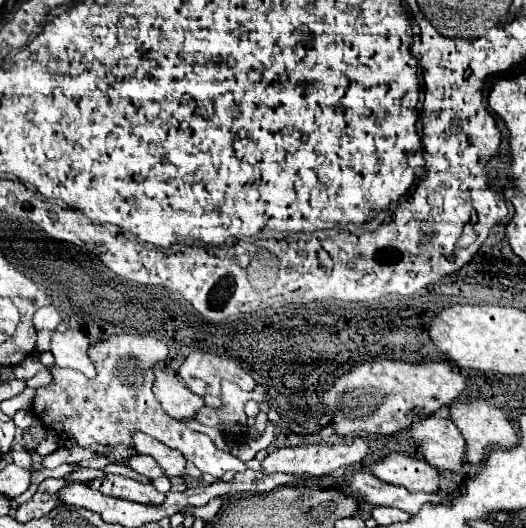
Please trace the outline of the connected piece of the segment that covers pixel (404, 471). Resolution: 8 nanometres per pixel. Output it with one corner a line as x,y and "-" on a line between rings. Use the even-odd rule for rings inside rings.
392,453
378,463
366,465
366,469
386,483
406,487
410,493
414,493
414,491
436,493
438,485
440,485
438,469
434,469
426,461
418,461
418,459
406,457
402,453

